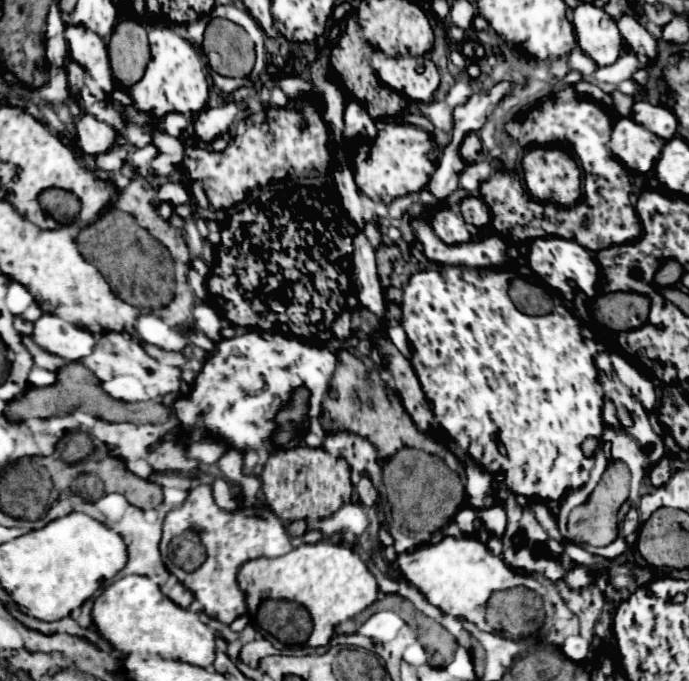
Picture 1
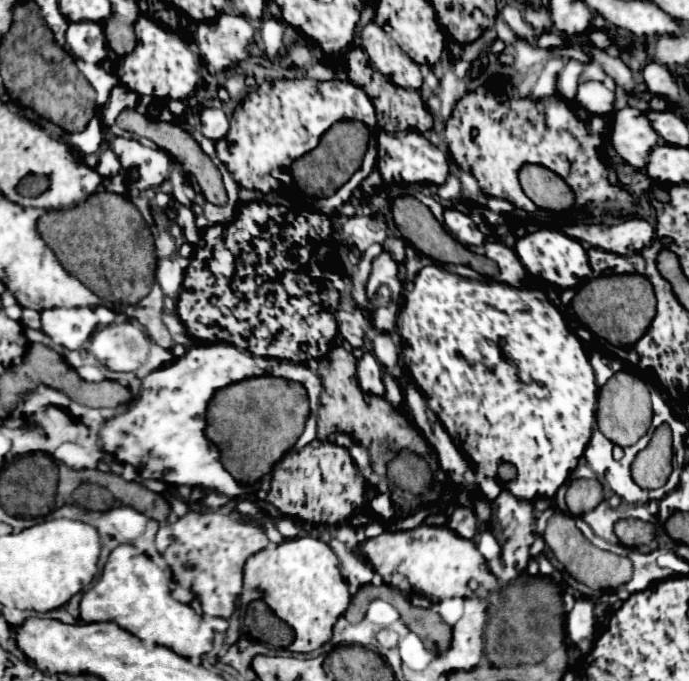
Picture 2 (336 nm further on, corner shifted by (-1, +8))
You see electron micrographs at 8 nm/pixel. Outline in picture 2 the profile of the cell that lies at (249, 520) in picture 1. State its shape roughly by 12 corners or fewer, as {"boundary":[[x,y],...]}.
{"boundary":[[187,511],[159,527],[157,551],[203,613],[229,619],[247,557],[253,519]]}

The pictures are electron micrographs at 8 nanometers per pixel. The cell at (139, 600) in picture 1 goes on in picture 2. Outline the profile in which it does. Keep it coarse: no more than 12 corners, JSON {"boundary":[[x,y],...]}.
{"boundary":[[133,545],[111,551],[81,599],[85,623],[115,621],[187,659],[213,629],[171,597]]}

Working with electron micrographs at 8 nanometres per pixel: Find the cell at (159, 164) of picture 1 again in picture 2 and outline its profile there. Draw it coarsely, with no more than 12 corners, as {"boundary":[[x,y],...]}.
{"boundary":[[115,137],[125,179],[139,191],[169,177],[171,157],[139,141]]}

